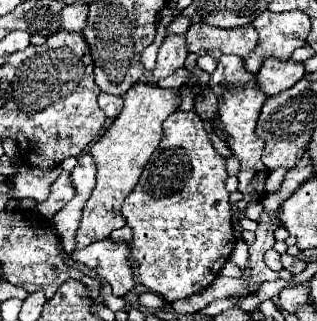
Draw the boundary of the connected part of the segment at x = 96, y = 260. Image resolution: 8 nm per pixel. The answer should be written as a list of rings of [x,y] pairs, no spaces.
[[[104,239],[88,245],[86,249],[76,249],[72,257],[90,257],[90,269],[96,269],[98,275],[110,283],[114,295],[122,297],[134,287],[134,277],[126,253],[126,243],[112,243]]]

